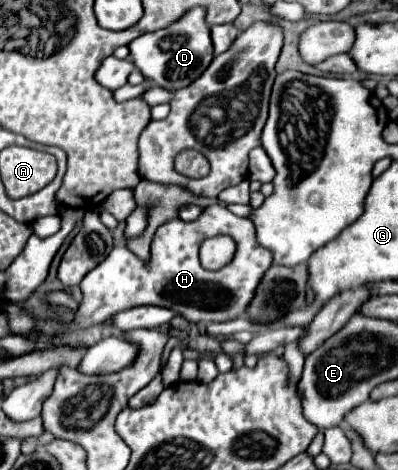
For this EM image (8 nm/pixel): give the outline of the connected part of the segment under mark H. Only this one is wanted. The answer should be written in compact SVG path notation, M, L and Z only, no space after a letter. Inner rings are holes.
M217 204L201 212L195 222L169 220L157 228L151 242L151 262L143 264L127 246L115 246L111 254L93 268L80 282L81 306L71 322L59 322L59 318L47 318L29 332L29 340L37 342L39 336L55 336L73 330L83 330L93 324L105 322L117 312L135 306L163 306L197 322L227 322L245 314L263 274L273 264L271 250L263 248L255 238L255 226L249 218L239 218ZM223 230L235 230L235 258L221 270L209 272L199 264L199 246L203 240L223 234Z

